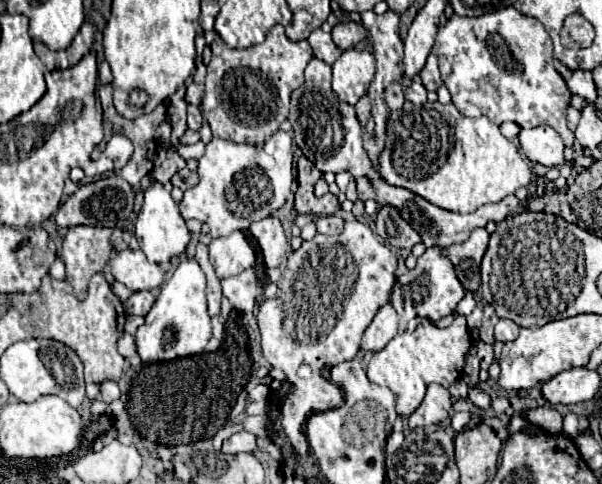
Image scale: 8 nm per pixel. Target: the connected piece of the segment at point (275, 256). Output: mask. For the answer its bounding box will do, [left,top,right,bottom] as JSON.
[249,215,293,269]

